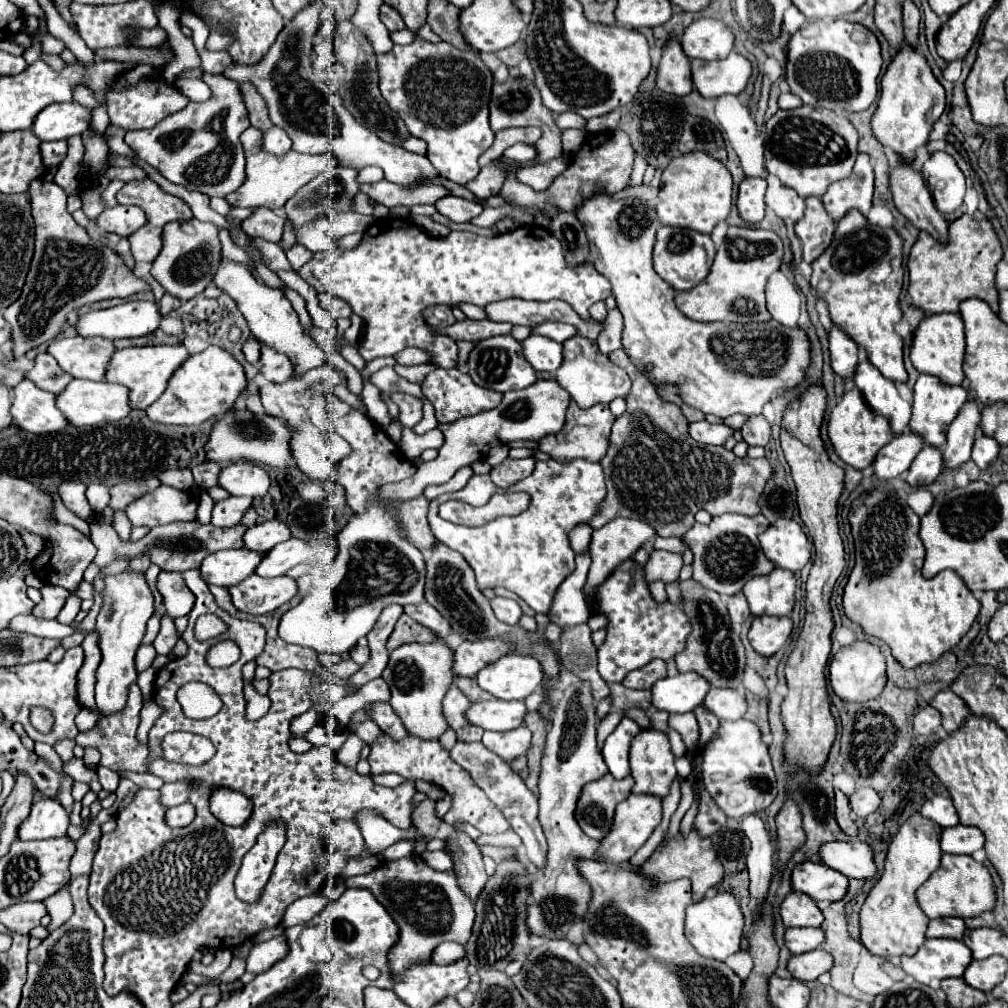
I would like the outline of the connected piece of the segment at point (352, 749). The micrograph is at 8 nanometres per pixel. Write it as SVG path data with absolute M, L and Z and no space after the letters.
M351 735L347 737L347 741L341 745L341 749L337 751L337 759L343 763L343 765L349 765L349 767L355 767L357 761L359 761L359 755L361 755L361 749L365 747L365 743L357 737L357 735Z

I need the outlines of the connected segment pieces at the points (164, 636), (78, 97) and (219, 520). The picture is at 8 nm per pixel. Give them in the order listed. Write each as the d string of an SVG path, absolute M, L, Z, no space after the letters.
M163 615L163 619L161 619L161 631L159 631L157 639L155 639L157 653L169 655L171 649L175 647L175 643L177 643L177 639L179 637L177 637L177 629L173 625L173 619L169 615Z
M83 86L75 87L73 90L73 99L77 103L81 103L81 105L87 105L89 109L97 109L99 107L99 101Z
M229 497L225 501L219 501L213 507L211 523L215 527L235 527L249 507L251 507L249 497Z

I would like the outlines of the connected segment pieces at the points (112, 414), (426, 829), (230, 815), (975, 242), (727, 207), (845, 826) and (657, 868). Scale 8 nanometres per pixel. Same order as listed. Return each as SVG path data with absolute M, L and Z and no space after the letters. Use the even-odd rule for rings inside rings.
M73 379L61 395L57 395L57 407L65 413L71 425L97 425L103 421L119 421L129 415L129 389L125 385L109 383L109 381L89 381L89 379Z
M427 798L412 813L412 822L424 835L434 837L442 822L435 815L435 801Z
M229 789L213 791L211 811L225 825L243 825L243 821L251 817L251 809L253 809L251 801L237 791Z
M975 211L973 215L963 213L949 223L949 239L943 245L933 239L927 231L919 233L917 243L913 245L907 261L909 269L909 297L911 303L927 313L957 313L959 303L971 297L983 299L997 313L999 311L999 293L995 287L997 263L1003 259L1001 241L991 225L991 221ZM969 221L979 221L979 231L969 229Z
M705 153L679 155L661 173L657 217L663 225L687 227L709 235L713 227L725 221L731 211L731 187L731 173L717 159Z
M835 791L835 799L837 799L837 823L839 823L839 827L847 833L847 835L851 835L851 837L855 837L857 835L857 821L853 819L853 815L851 815L851 807L849 807L849 799L847 799L847 795L843 793L843 791Z
M693 831L683 839L681 835L675 835L671 843L667 843L665 847L657 849L643 865L641 865L641 877L647 881L655 881L655 883L667 883L667 881L675 881L681 877L687 877L693 885L693 901L701 901L707 893L707 889L715 887L717 883L721 883L723 879L723 865L717 859L717 853L711 845L711 839L701 841L701 837L697 837Z

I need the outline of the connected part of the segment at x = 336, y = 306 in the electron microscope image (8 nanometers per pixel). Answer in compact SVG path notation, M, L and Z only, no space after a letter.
M319 293L319 305L333 317L333 319L339 319L339 317L349 317L351 315L351 309L349 305L345 305L345 301L339 301L337 297L329 295L329 293Z

